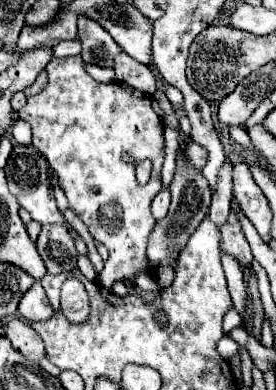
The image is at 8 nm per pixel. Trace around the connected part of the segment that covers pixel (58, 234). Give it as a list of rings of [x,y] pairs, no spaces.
[[[45,224],[37,238],[37,250],[45,260],[49,274],[73,270],[77,266],[77,250],[67,228],[61,224]]]

